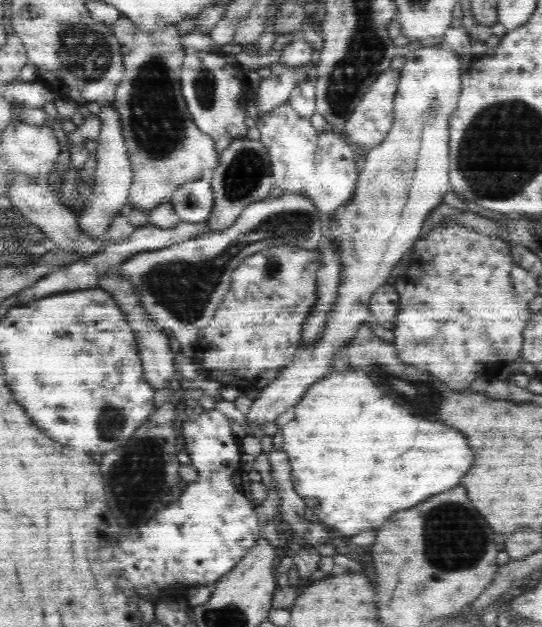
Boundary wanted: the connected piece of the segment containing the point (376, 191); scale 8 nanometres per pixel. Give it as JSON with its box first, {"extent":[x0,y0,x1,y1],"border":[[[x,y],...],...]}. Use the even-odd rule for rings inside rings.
{"extent":[245,44,463,429],"border":[[[446,44],[441,47],[416,48],[409,51],[405,57],[406,62],[400,70],[399,85],[394,99],[393,125],[381,143],[363,151],[363,169],[359,169],[359,181],[351,201],[343,207],[337,207],[337,211],[326,220],[326,239],[333,242],[337,257],[341,258],[342,267],[341,281],[337,289],[339,295],[333,305],[333,311],[327,315],[327,327],[319,335],[317,343],[313,343],[313,349],[296,353],[291,365],[280,371],[279,377],[269,385],[261,385],[260,394],[245,414],[247,423],[255,428],[261,429],[265,423],[275,422],[281,413],[285,413],[289,407],[301,401],[309,387],[315,385],[315,381],[321,382],[327,377],[327,371],[331,373],[333,353],[341,347],[348,346],[361,325],[373,321],[370,307],[367,307],[372,295],[387,284],[387,277],[391,275],[397,261],[405,253],[409,253],[415,241],[419,239],[427,215],[442,204],[443,195],[451,190],[448,129],[449,119],[457,109],[461,95],[463,64],[459,61],[459,56]]]}

